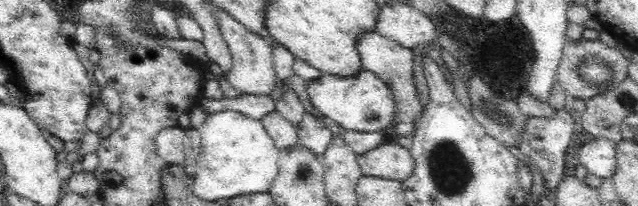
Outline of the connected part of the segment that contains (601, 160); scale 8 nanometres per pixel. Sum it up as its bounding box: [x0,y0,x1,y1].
[578,137,616,179]

